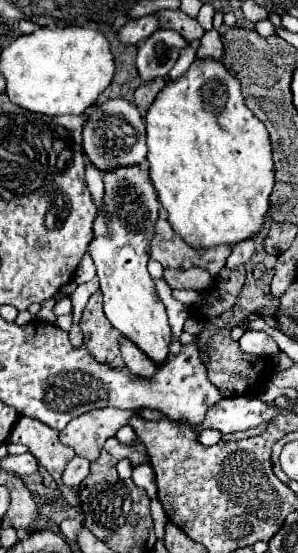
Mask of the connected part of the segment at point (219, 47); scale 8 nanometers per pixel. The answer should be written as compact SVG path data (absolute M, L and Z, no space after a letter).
M209 30L203 34L201 48L197 50L197 60L203 60L203 58L213 58L213 60L223 58L223 44L217 30Z

